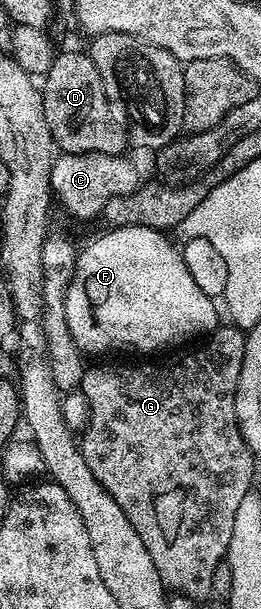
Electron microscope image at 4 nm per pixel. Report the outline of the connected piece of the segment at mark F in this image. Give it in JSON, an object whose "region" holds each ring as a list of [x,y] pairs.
{"region":[[[122,224],[112,226],[107,229],[101,236],[96,236],[88,245],[79,249],[76,257],[76,269],[74,278],[70,282],[70,290],[66,296],[66,322],[70,322],[70,334],[74,342],[80,348],[81,353],[88,352],[156,352],[159,348],[164,348],[167,344],[172,344],[175,340],[184,340],[187,336],[203,337],[209,332],[213,332],[218,327],[216,320],[217,301],[213,297],[202,294],[198,286],[194,283],[194,278],[190,275],[190,270],[186,270],[184,253],[171,239],[167,240],[165,233],[159,228],[147,228],[146,226],[130,226]]]}

